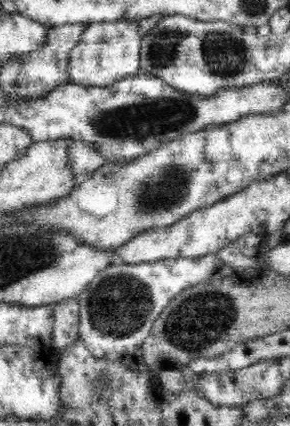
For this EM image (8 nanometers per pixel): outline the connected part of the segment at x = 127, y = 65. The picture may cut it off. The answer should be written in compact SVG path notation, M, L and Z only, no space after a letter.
M141 19L87 24L79 43L70 51L68 75L71 84L105 87L122 79L133 77L140 69L140 49L143 37L139 35Z

